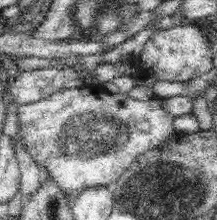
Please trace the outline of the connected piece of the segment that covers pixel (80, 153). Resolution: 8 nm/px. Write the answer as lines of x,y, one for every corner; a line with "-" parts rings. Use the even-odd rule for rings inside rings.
90,84
82,88
60,89
38,102
18,105
19,146
30,153
39,167
45,168
70,201
76,199
85,188
113,186
141,154
157,149
177,133
176,117
170,115
163,106
166,97
158,94
143,101
126,93
108,94
104,88
92,90
93,86

